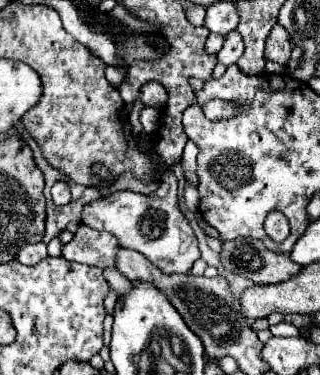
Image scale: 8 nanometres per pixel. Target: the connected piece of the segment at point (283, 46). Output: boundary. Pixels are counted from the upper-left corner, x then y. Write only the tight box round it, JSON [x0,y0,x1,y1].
[265,24,291,72]

